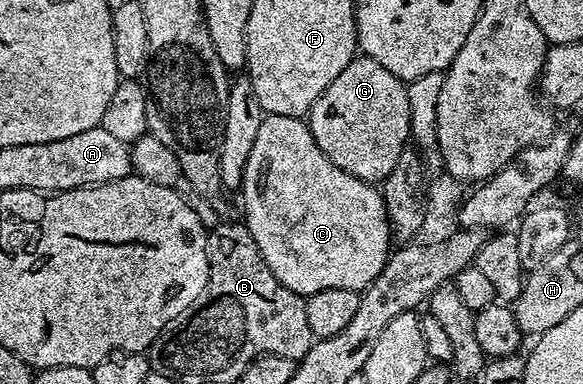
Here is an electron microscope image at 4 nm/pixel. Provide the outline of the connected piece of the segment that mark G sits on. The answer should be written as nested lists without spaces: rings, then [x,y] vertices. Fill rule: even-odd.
[[[357,56],[341,76],[321,92],[309,115],[309,136],[337,168],[362,182],[382,183],[393,172],[411,136],[407,83],[381,68],[377,60]]]

